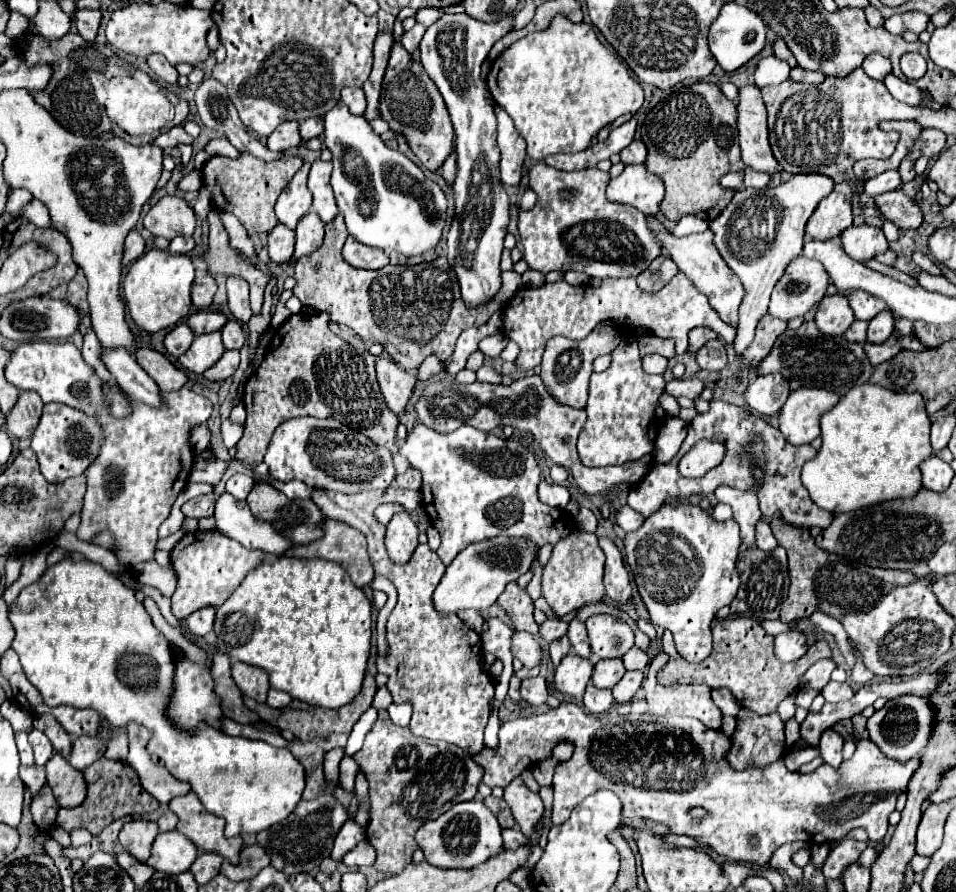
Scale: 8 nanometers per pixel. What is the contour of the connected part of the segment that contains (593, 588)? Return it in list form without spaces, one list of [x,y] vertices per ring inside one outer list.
[[[577,531],[569,535],[569,539],[561,539],[551,553],[551,559],[543,571],[543,597],[549,604],[554,614],[562,617],[568,612],[577,612],[579,607],[597,603],[603,595],[603,565],[605,553],[597,543],[595,533]]]

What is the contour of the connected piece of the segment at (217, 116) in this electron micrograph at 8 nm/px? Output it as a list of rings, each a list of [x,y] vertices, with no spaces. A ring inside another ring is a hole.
[[[213,77],[205,79],[199,89],[195,91],[195,103],[199,109],[201,121],[209,129],[223,131],[227,139],[237,147],[241,153],[251,153],[253,157],[259,157],[263,161],[277,161],[283,157],[279,151],[269,151],[267,145],[263,145],[253,133],[245,129],[241,123],[235,105],[227,97],[227,91],[221,83],[217,83]]]

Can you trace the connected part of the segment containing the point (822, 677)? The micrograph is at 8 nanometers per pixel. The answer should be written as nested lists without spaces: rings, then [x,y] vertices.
[[[821,659],[817,661],[813,667],[809,667],[805,671],[805,675],[801,677],[801,687],[811,687],[811,689],[817,689],[821,691],[829,677],[831,677],[831,671],[837,667],[837,663],[833,659]]]

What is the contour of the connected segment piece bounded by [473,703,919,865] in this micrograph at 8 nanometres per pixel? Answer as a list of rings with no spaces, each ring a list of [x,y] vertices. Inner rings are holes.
[[[561,703],[547,713],[503,723],[499,729],[499,747],[483,747],[473,755],[473,761],[485,769],[485,785],[507,787],[521,771],[551,759],[553,747],[559,741],[573,743],[575,751],[569,761],[559,763],[554,770],[552,825],[565,823],[585,795],[597,789],[609,789],[621,799],[625,819],[641,817],[657,821],[673,833],[693,837],[703,849],[729,861],[751,861],[755,865],[767,865],[771,853],[787,841],[831,843],[845,837],[853,827],[863,827],[869,841],[883,839],[889,827],[889,815],[895,811],[897,795],[899,791],[907,791],[919,759],[915,755],[909,763],[897,763],[885,757],[873,741],[863,739],[857,743],[855,755],[843,761],[839,769],[823,763],[807,775],[799,771],[791,773],[781,759],[765,767],[765,771],[729,771],[721,759],[725,747],[729,747],[729,737],[721,731],[707,729],[697,719],[687,719],[687,729],[681,729],[681,733],[669,731],[663,725],[661,729],[643,727],[637,721],[629,729],[629,725],[617,727],[601,717],[585,715],[573,703]],[[663,741],[671,741],[671,753],[663,747]],[[673,763],[681,765],[679,791],[665,789],[669,779],[665,771]],[[691,807],[707,809],[709,817],[691,821],[687,817]],[[751,833],[759,837],[757,849],[751,849],[747,843],[747,835]]]

